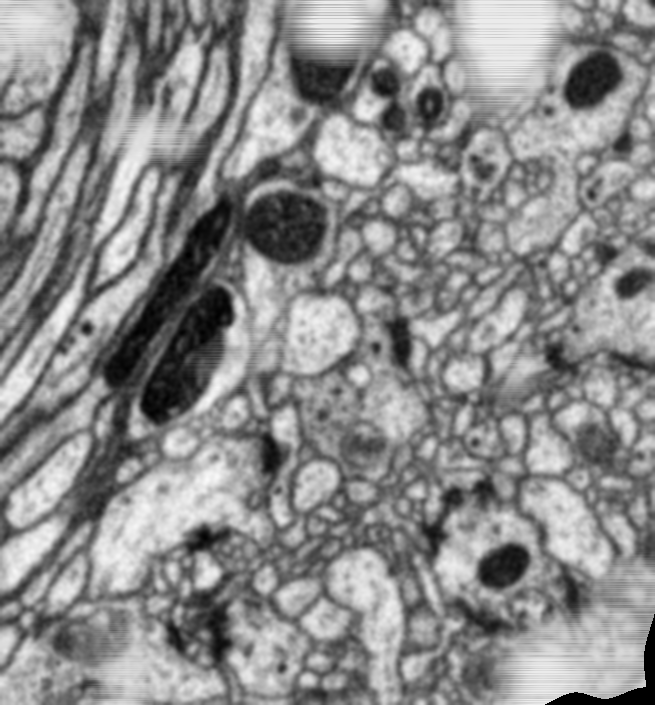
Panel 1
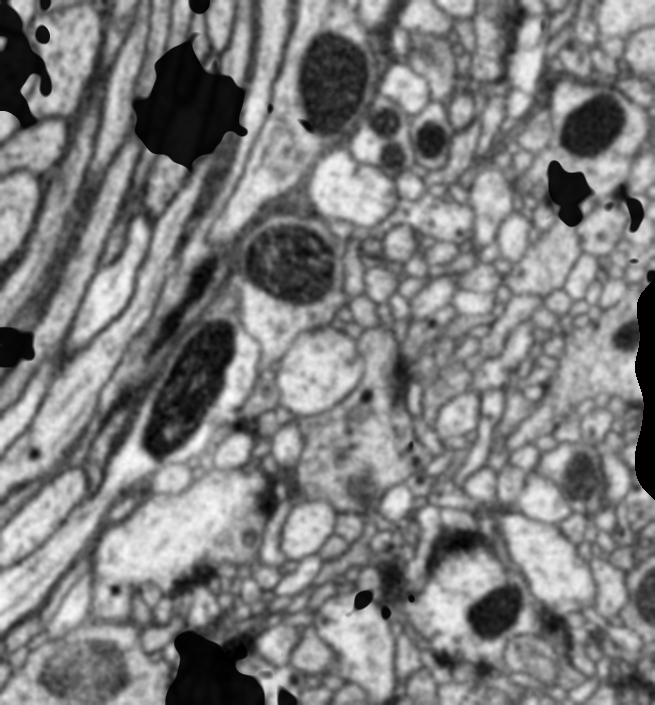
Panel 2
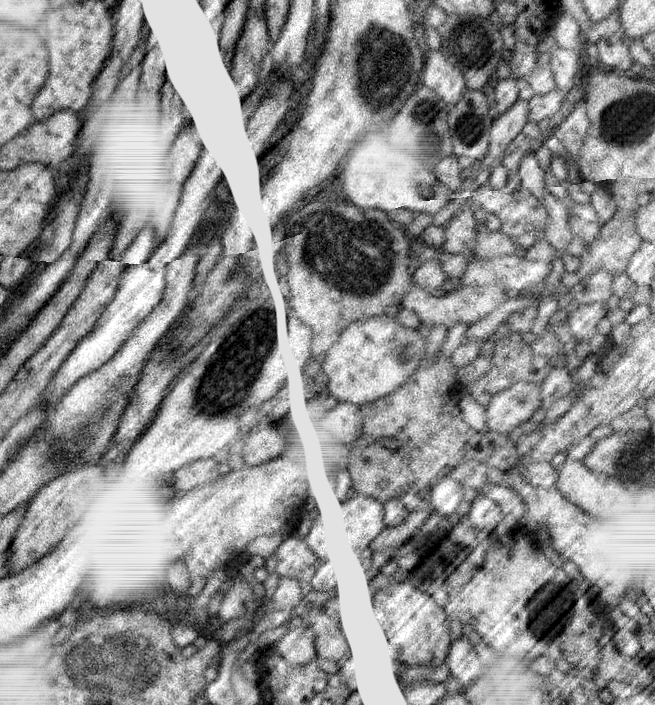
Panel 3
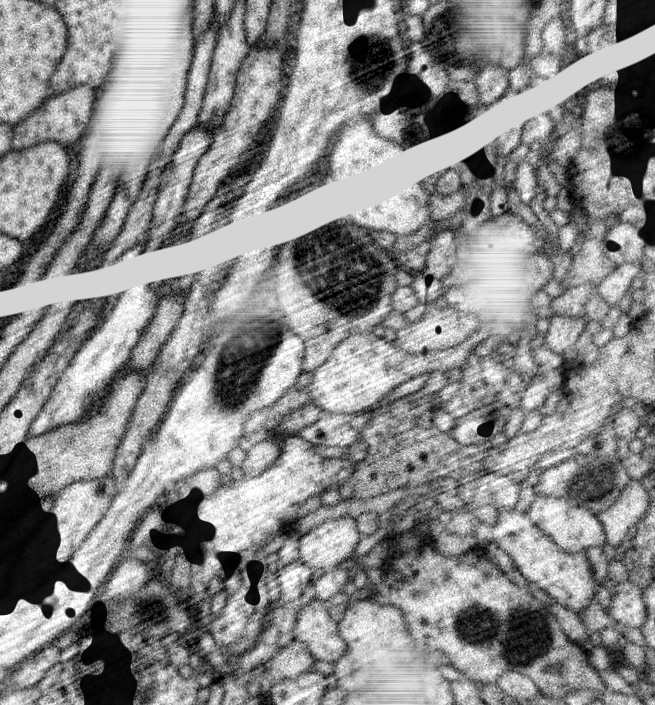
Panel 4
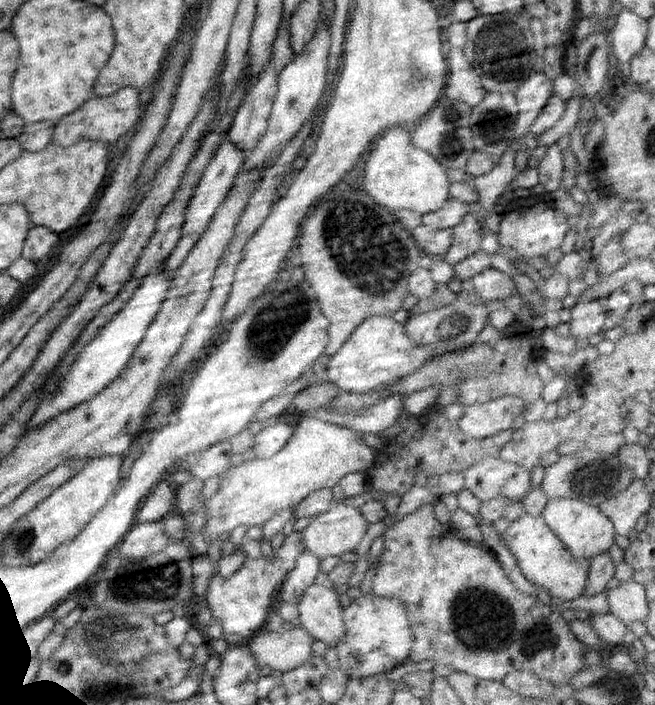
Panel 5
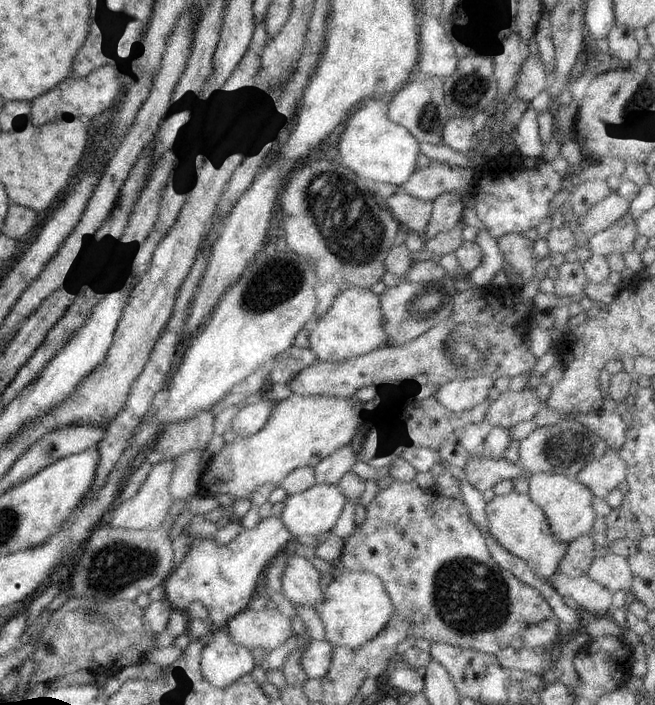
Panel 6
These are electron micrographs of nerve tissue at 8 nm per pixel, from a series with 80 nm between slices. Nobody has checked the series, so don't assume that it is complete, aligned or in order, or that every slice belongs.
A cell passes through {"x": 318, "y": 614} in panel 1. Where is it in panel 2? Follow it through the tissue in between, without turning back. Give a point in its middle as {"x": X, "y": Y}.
{"x": 313, "y": 657}

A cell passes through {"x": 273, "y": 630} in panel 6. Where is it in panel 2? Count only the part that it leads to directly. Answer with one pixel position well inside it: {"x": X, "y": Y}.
{"x": 276, "y": 645}

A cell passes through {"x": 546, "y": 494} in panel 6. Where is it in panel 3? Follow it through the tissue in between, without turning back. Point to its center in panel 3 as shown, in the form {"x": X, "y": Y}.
{"x": 607, "y": 499}

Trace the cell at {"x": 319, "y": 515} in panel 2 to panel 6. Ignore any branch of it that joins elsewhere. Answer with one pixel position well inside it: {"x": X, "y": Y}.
{"x": 314, "y": 512}

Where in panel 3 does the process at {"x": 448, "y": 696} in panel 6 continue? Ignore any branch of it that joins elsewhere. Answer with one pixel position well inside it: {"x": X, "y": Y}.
{"x": 464, "y": 664}

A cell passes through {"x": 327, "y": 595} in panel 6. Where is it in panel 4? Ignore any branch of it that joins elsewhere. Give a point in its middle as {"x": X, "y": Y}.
{"x": 379, "y": 648}

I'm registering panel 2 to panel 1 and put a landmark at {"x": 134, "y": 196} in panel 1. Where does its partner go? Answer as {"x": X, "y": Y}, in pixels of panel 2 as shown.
{"x": 139, "y": 232}

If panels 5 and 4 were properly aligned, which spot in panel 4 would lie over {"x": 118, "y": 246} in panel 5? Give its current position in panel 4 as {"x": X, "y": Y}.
{"x": 80, "y": 248}

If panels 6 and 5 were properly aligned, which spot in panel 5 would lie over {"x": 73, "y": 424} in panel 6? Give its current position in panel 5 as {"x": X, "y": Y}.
{"x": 86, "y": 444}

